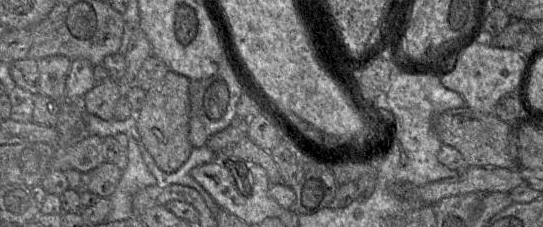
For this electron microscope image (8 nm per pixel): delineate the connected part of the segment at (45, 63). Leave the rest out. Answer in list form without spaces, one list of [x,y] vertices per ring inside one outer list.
[[[52,55],[37,60],[37,65],[39,70],[39,93],[35,95],[44,95],[60,104],[65,103],[67,101],[65,94],[65,84],[69,74],[71,60],[63,55]]]

